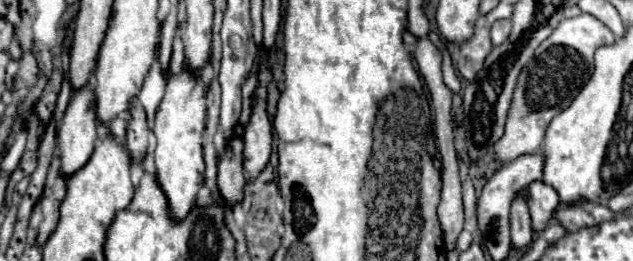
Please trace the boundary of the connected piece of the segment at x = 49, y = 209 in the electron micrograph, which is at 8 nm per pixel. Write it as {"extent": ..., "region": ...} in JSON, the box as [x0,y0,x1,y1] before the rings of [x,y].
{"extent":[37,193,63,245],"region":[[[49,193],[43,197],[43,223],[39,225],[39,237],[37,237],[39,245],[43,245],[47,241],[47,237],[51,235],[51,231],[55,229],[55,225],[59,221],[59,203],[61,201],[63,201],[63,197],[57,199],[57,197],[51,197]]]}

